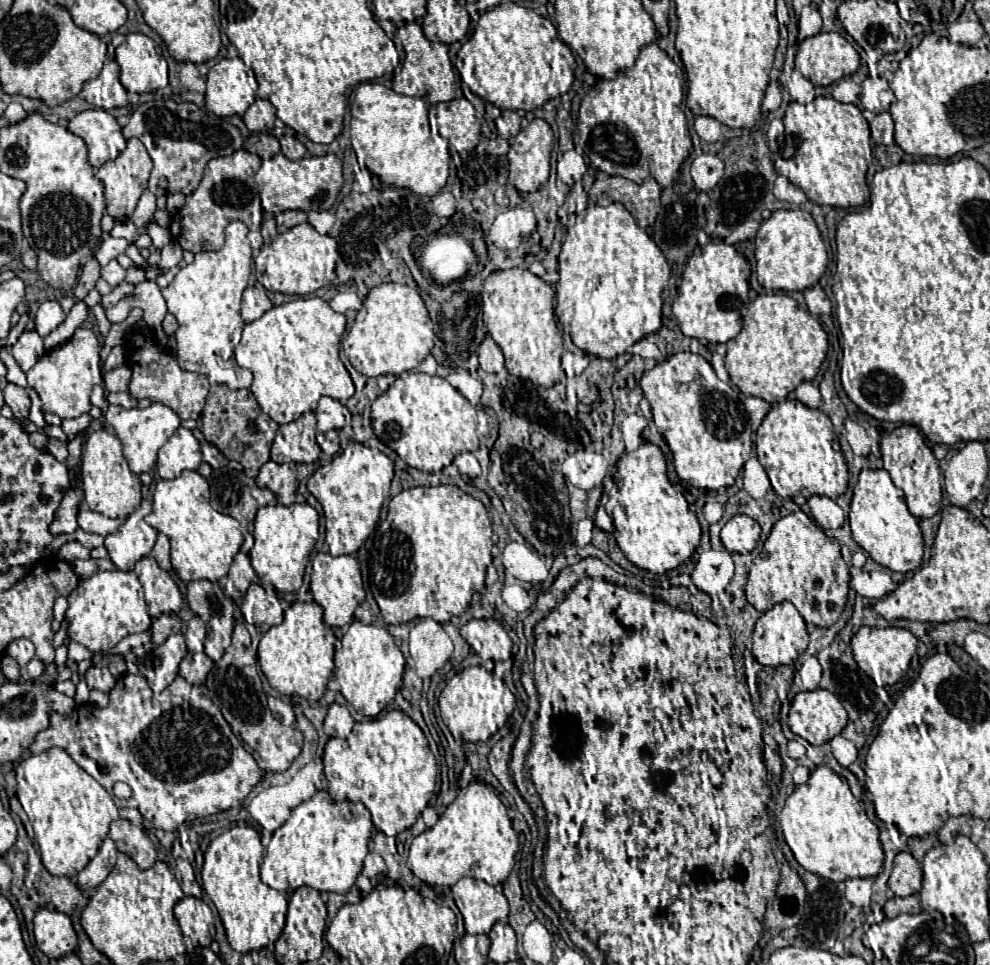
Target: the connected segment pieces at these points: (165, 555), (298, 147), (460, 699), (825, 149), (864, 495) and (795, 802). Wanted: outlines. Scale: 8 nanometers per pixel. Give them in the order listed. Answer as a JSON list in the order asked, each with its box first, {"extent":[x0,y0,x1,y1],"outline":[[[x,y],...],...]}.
[{"extent":[152,533,172,571],"outline":[[[158,533],[158,539],[156,539],[156,545],[152,549],[152,557],[156,559],[156,563],[166,569],[166,571],[172,571],[170,567],[170,543],[168,543],[168,537]]]},{"extent":[280,133,306,161],"outline":[[[286,133],[284,137],[280,137],[280,145],[282,145],[284,157],[288,157],[290,161],[298,161],[306,153],[306,147],[292,133]]]},{"extent":[438,667,516,743],"outline":[[[466,667],[446,683],[438,703],[440,703],[442,721],[446,723],[454,739],[458,737],[462,741],[480,743],[492,737],[500,727],[504,727],[504,723],[508,721],[508,717],[516,707],[516,697],[504,685],[502,679],[496,681],[492,673],[488,673],[484,667]]]},{"extent":[772,97,875,209],"outline":[[[816,97],[810,105],[790,103],[784,127],[784,147],[780,153],[772,153],[778,175],[788,177],[816,205],[848,209],[868,203],[866,173],[873,160],[875,143],[868,121],[856,105],[846,105],[832,97]]]},{"extent":[850,469,922,573],"outline":[[[862,469],[858,483],[854,487],[852,507],[850,507],[850,527],[854,541],[870,553],[870,557],[888,567],[890,571],[908,573],[922,565],[922,531],[918,519],[908,511],[904,493],[892,483],[888,471],[884,469]]]},{"extent":[780,765,885,881],"outline":[[[820,765],[804,785],[798,785],[786,799],[780,813],[780,827],[796,861],[830,881],[854,877],[876,877],[885,859],[880,829],[868,819],[864,805],[852,795],[848,783],[830,767]]]}]

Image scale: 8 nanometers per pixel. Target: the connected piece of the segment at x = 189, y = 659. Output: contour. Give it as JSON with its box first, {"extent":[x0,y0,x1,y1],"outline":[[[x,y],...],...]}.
{"extent":[178,653,214,685],"outline":[[[188,653],[180,667],[178,667],[178,673],[192,685],[202,685],[210,667],[214,665],[214,661],[210,657],[206,657],[204,653]]]}

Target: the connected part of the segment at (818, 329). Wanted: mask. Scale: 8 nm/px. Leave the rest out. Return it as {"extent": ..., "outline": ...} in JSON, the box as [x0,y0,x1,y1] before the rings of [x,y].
{"extent":[726,295,828,403],"outline":[[[758,295],[748,305],[742,331],[726,343],[730,381],[744,393],[780,403],[800,383],[816,377],[828,351],[828,335],[806,309],[788,295]]]}

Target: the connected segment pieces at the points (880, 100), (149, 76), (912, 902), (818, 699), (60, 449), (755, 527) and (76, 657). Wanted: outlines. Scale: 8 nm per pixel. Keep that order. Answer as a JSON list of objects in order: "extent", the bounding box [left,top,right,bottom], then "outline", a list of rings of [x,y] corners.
[{"extent":[860,77,894,113],"outline":[[[866,77],[860,95],[862,107],[872,113],[884,113],[894,101],[894,93],[884,77]]]},{"extent":[116,33,168,93],"outline":[[[130,33],[126,41],[116,47],[116,63],[120,65],[120,83],[132,93],[152,93],[168,85],[166,59],[156,51],[156,45],[144,33]]]},{"extent":[884,895,920,919],"outline":[[[912,895],[912,897],[894,897],[894,899],[886,901],[884,915],[888,919],[898,917],[902,913],[920,913],[920,899],[916,895]]]},{"extent":[788,689,846,745],"outline":[[[826,689],[802,691],[792,699],[788,727],[810,745],[828,743],[834,735],[842,733],[846,723],[846,709],[836,695]]]},{"extent":[48,439,68,461],"outline":[[[50,439],[50,441],[48,441],[48,451],[50,451],[56,459],[60,459],[60,461],[66,461],[66,459],[68,459],[68,449],[66,449],[66,445],[64,445],[62,441],[58,441],[58,439]]]},{"extent":[720,515,760,553],"outline":[[[734,515],[720,531],[720,541],[730,553],[748,553],[760,539],[760,525],[748,515]]]},{"extent":[67,641,93,666],"outline":[[[70,641],[68,645],[67,665],[71,666],[73,663],[79,663],[85,659],[89,659],[93,656],[88,649],[83,645]]]}]

